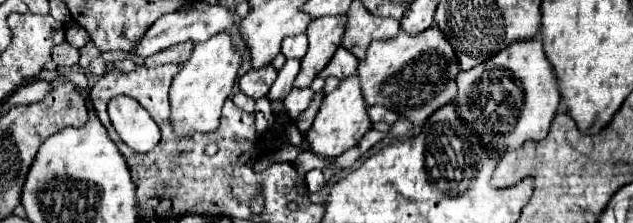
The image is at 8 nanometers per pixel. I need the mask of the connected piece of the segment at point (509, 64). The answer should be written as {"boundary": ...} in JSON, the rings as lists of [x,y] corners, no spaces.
{"boundary":[[[539,37],[527,39],[527,41],[513,41],[509,47],[505,47],[503,51],[499,51],[497,55],[493,55],[491,59],[487,59],[485,63],[481,63],[481,71],[509,71],[509,77],[513,81],[519,81],[519,85],[523,87],[523,107],[519,111],[519,117],[513,125],[511,131],[505,133],[495,133],[495,141],[497,141],[497,149],[509,151],[519,147],[523,141],[527,139],[543,139],[549,131],[549,125],[557,113],[559,101],[561,101],[561,93],[559,93],[559,81],[555,77],[555,69],[549,63],[545,51],[543,51],[543,43]]]}

